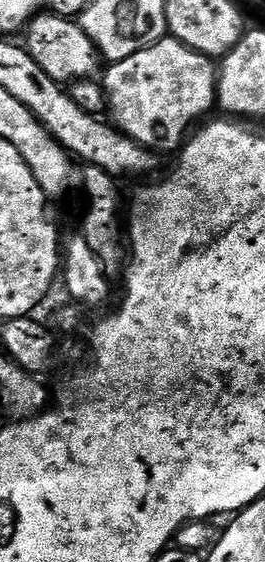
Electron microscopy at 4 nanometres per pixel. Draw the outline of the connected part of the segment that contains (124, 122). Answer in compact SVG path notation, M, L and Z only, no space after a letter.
M161 39L145 50L137 50L137 54L129 54L129 58L114 61L108 68L111 69L107 73L106 71L102 73L101 83L104 92L107 93L110 119L119 131L146 148L178 149L188 135L187 128L194 129L204 119L202 116L211 107L213 109L216 107L217 68L212 57L202 56L197 50L185 46L177 39Z

